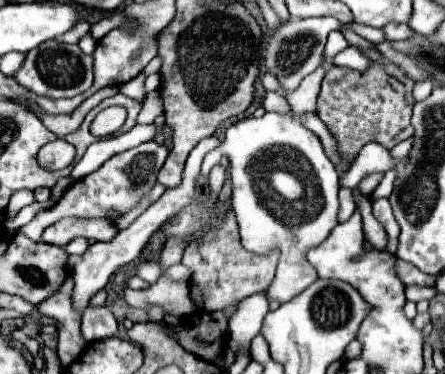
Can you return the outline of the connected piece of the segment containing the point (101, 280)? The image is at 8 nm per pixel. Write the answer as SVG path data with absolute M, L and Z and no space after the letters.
M207 137L207 139L199 141L197 147L195 147L195 149L189 153L189 157L187 157L183 181L181 181L179 187L165 191L159 201L155 201L141 217L137 217L127 229L119 231L111 241L107 241L107 243L93 243L83 255L69 255L69 269L71 269L71 277L75 279L75 287L73 287L73 305L75 305L75 309L83 311L83 309L89 305L89 299L91 299L97 291L101 291L101 289L107 285L107 281L111 279L111 275L113 275L119 267L129 265L133 259L137 259L137 257L141 255L143 247L147 245L147 241L151 239L151 235L153 235L171 215L175 215L179 209L183 209L185 205L189 205L189 203L195 199L193 181L195 181L195 177L199 175L201 161L203 161L203 157L205 157L211 149L215 149L217 145L219 145L219 139L217 139L217 137Z

